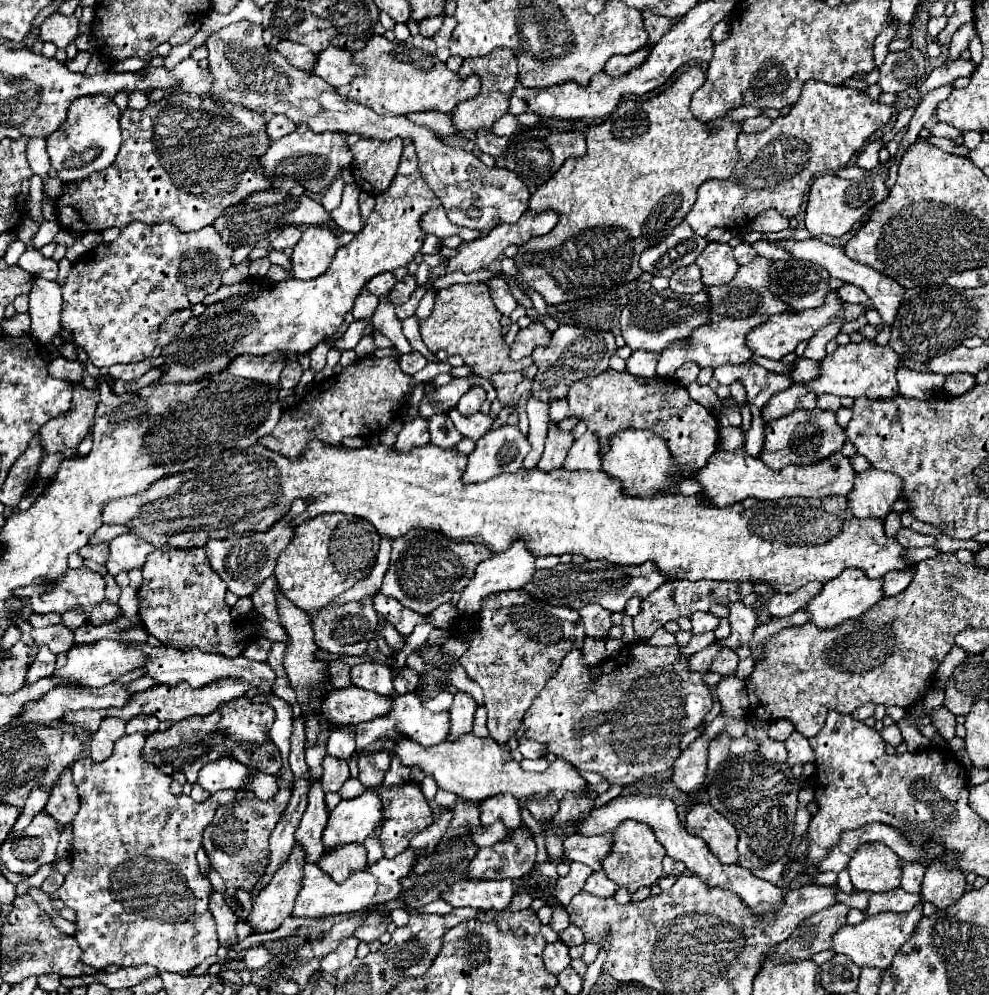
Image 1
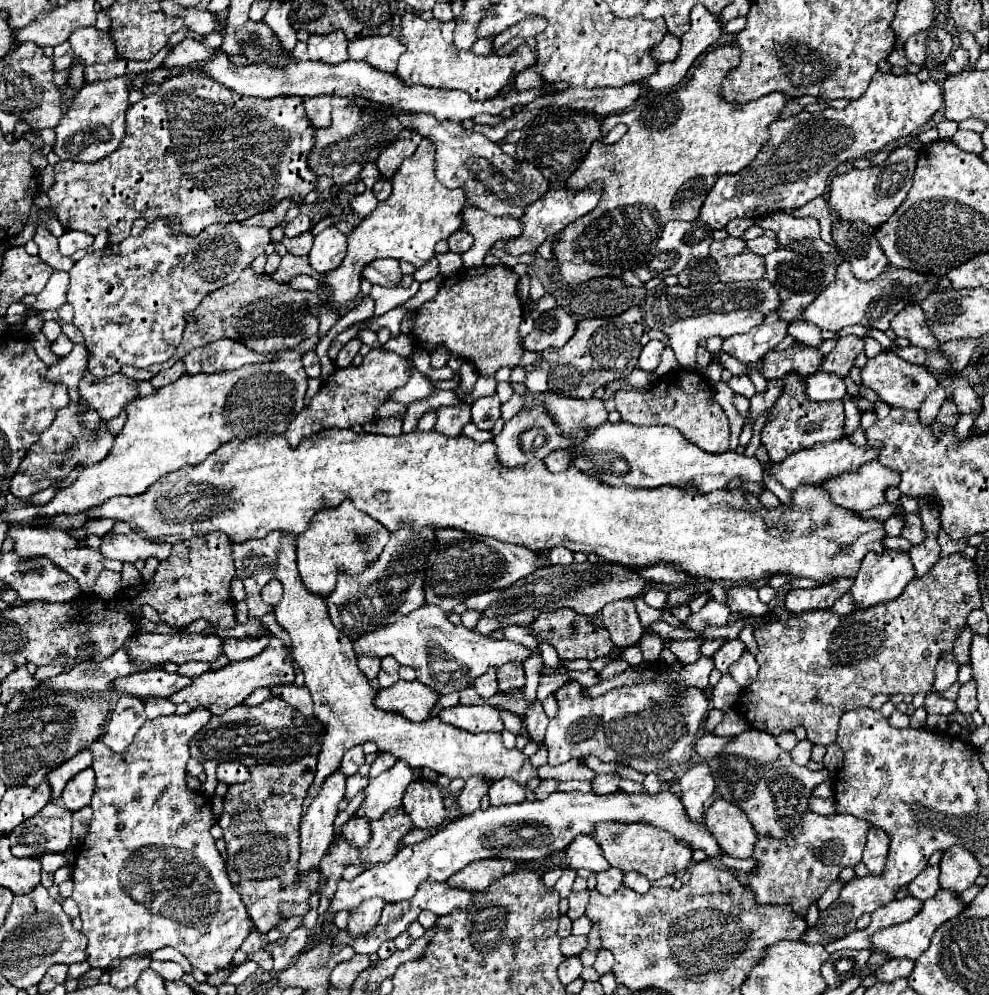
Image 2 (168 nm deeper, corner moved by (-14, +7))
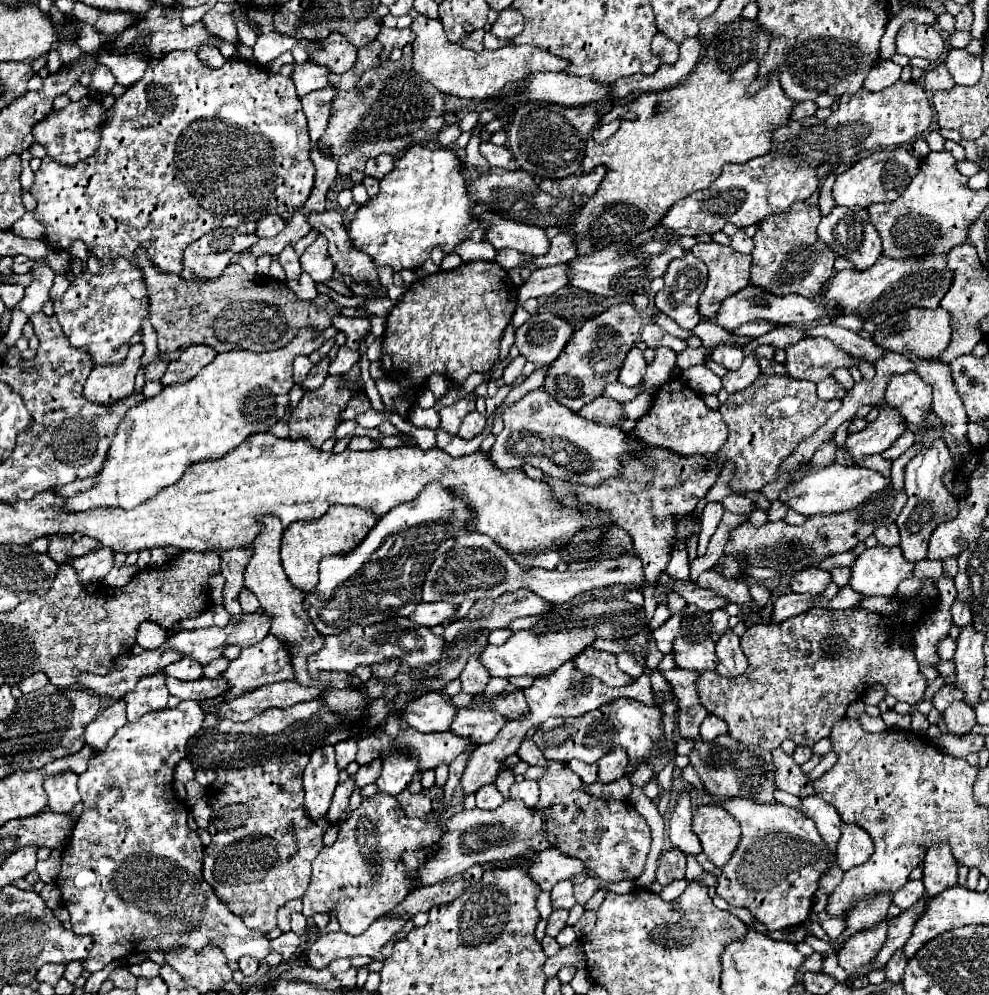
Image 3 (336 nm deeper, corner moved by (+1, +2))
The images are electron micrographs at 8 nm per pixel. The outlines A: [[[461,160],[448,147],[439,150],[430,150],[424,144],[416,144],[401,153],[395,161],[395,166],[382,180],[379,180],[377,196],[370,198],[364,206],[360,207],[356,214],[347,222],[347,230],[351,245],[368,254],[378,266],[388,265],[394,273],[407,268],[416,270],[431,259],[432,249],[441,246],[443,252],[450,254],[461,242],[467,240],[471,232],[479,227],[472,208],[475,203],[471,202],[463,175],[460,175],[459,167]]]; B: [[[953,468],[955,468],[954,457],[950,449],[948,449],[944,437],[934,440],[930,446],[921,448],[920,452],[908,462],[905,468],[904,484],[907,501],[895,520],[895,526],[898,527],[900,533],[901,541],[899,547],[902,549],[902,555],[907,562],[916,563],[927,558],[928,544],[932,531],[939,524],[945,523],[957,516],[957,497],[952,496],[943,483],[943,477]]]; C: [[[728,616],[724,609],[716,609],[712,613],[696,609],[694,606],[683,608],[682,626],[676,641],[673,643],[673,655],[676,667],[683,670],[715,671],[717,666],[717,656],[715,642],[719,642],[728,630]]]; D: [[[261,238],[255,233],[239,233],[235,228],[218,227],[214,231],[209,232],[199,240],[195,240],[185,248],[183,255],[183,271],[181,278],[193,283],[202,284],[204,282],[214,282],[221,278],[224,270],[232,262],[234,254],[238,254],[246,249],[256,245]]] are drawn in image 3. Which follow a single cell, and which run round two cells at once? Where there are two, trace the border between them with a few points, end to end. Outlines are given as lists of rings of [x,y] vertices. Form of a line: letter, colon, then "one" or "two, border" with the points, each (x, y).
A: one
B: one
C: two, border (711, 613), (710, 637), (714, 642)
D: one

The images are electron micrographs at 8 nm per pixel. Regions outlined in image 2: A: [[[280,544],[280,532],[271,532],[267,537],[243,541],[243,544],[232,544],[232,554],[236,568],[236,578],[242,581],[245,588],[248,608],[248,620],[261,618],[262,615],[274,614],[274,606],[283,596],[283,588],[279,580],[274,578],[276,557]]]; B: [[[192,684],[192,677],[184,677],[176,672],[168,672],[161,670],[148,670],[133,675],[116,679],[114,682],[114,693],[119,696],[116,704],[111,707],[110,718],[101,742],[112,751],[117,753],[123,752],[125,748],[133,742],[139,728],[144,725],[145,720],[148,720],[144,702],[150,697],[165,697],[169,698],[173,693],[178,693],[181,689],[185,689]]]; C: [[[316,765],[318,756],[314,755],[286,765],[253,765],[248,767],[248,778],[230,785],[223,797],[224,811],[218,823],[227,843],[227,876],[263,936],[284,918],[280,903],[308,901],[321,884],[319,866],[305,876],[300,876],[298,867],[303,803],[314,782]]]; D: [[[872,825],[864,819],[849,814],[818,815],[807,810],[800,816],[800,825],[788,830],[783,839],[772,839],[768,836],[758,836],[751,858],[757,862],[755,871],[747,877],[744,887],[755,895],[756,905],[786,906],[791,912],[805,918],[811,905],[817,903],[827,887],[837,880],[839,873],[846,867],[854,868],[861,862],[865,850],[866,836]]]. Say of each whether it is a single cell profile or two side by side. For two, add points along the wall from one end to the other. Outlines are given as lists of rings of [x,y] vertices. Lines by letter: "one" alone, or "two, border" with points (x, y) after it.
A: two, border (273, 578), (262, 587), (259, 593), (266, 604), (273, 606)
B: two, border (119, 696), (123, 693), (130, 693), (140, 696), (144, 700)
C: one
D: one

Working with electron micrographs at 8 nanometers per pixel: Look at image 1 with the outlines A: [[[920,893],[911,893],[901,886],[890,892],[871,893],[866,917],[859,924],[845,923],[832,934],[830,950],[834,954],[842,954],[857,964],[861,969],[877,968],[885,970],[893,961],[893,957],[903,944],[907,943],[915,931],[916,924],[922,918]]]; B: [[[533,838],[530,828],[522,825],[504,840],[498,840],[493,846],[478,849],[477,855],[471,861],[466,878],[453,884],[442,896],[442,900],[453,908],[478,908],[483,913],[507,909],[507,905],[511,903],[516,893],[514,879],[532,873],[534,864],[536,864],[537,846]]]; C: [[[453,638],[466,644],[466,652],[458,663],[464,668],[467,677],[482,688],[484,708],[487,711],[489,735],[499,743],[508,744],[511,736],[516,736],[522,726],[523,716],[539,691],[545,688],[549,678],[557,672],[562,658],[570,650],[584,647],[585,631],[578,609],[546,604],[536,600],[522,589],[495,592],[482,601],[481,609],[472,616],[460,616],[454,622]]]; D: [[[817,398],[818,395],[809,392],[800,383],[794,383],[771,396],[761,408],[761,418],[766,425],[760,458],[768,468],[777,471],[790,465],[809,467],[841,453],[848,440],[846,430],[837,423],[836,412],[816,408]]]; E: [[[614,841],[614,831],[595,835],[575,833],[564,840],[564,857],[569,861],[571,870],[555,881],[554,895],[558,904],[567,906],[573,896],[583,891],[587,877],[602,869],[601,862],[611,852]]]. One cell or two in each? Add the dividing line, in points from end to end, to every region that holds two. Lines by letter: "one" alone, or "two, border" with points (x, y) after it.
A: two, border (920, 904), (914, 905), (902, 912), (881, 910), (866, 915)
B: two, border (465, 878), (485, 877), (498, 879), (507, 877), (513, 879)
C: one
D: two, border (815, 407), (795, 410), (766, 423)
E: two, border (569, 862), (584, 863), (594, 870)

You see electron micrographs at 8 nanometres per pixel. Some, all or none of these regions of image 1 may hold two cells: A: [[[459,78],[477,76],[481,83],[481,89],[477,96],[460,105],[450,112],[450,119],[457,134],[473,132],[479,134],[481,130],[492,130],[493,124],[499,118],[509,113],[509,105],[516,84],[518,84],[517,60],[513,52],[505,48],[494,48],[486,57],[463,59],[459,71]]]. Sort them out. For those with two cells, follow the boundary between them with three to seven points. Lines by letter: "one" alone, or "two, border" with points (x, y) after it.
A: one

